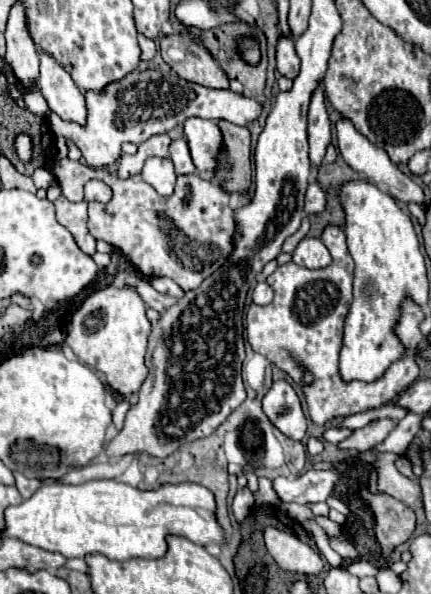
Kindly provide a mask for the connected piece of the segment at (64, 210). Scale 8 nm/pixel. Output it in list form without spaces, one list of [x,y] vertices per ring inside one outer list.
[[[59,196],[55,200],[55,210],[57,210],[57,222],[73,234],[77,246],[85,254],[93,254],[95,252],[95,238],[87,230],[85,212],[83,212],[81,204],[73,204],[65,196]]]

